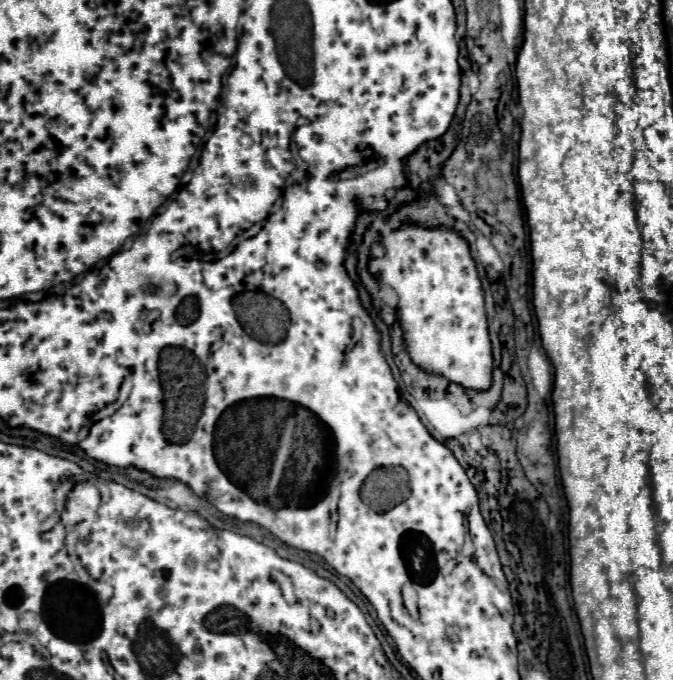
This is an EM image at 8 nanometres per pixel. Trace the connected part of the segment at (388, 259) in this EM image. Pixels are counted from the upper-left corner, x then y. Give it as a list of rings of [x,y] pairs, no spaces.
[[[402,223],[396,231],[384,235],[378,245],[382,247],[382,257],[372,255],[368,261],[368,271],[380,285],[392,287],[398,295],[398,323],[402,327],[404,347],[412,363],[418,369],[440,375],[464,389],[490,389],[494,369],[492,343],[484,311],[484,291],[468,241],[448,227],[430,229],[418,223]]]

